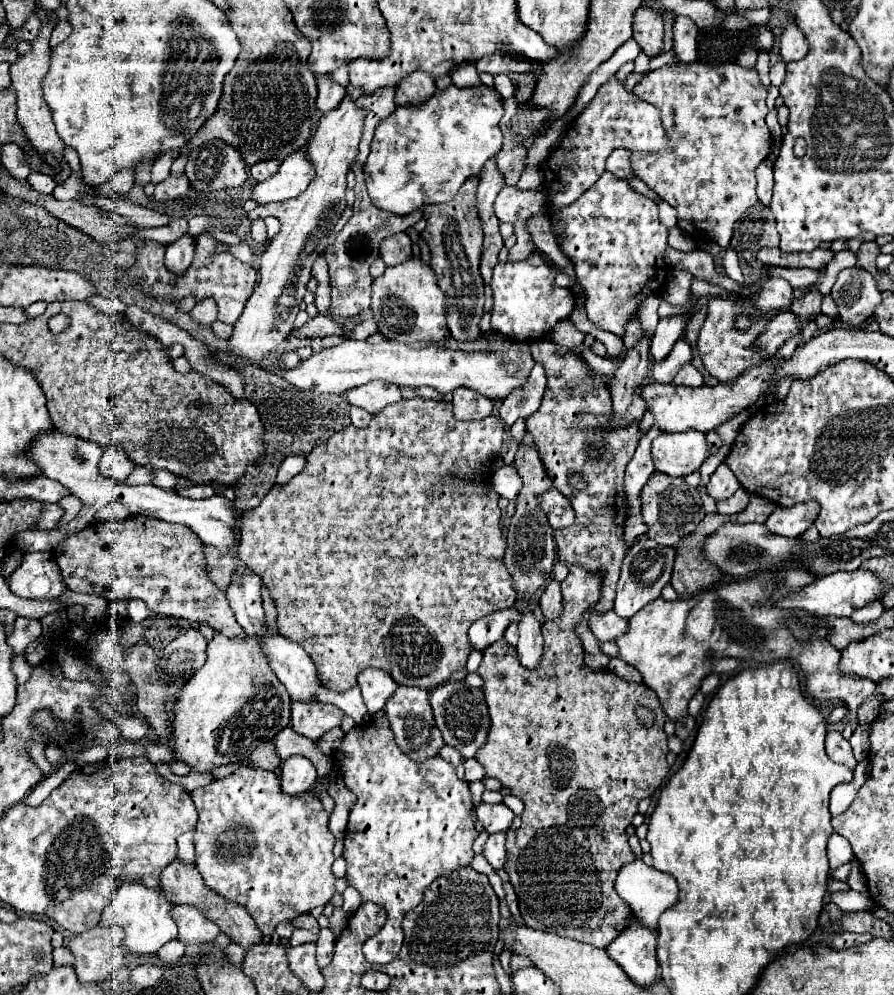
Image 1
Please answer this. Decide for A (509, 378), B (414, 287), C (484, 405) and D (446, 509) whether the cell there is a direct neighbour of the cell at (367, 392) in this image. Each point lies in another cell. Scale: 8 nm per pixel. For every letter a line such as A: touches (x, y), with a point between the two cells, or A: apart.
A: touches (371, 381)
B: apart
C: apart
D: touches (386, 406)

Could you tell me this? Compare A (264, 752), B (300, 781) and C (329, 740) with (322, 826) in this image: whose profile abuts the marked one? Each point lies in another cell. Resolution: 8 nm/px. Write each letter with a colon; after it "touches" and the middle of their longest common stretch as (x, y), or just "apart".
A: touches (259, 768)
B: touches (282, 790)
C: apart

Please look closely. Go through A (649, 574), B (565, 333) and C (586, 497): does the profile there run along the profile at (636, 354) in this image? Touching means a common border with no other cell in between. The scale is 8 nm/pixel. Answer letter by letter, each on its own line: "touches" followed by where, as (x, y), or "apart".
A: apart
B: apart
C: touches (611, 403)

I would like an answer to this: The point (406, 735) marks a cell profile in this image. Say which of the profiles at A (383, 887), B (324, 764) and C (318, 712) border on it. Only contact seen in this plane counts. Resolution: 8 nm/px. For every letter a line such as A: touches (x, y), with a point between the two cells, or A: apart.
A: touches (401, 749)
B: apart
C: apart

